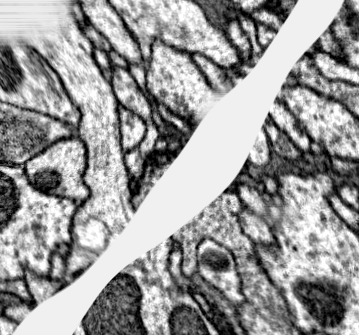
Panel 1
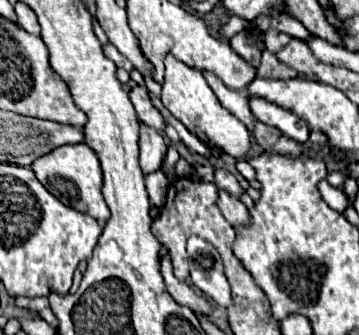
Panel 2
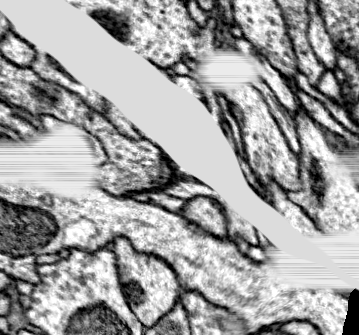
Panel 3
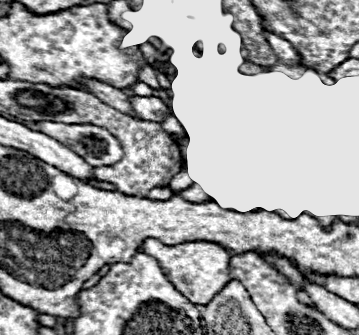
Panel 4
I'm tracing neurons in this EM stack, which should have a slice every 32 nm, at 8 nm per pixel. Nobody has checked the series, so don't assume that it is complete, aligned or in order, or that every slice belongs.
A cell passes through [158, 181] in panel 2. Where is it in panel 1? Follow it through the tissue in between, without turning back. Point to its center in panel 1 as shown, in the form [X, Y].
[136, 166]

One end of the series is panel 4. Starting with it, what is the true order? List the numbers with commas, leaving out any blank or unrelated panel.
4, 3, 1, 2

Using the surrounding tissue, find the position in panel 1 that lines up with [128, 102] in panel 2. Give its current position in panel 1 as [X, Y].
[112, 93]

